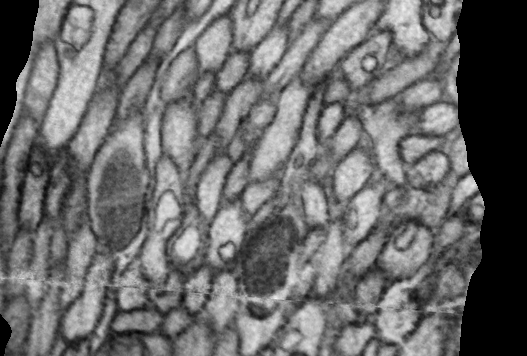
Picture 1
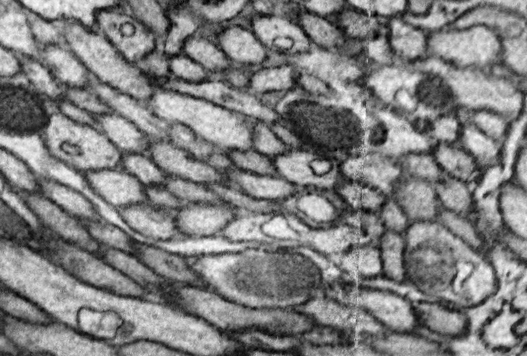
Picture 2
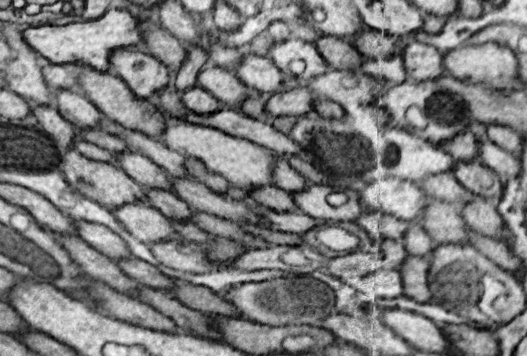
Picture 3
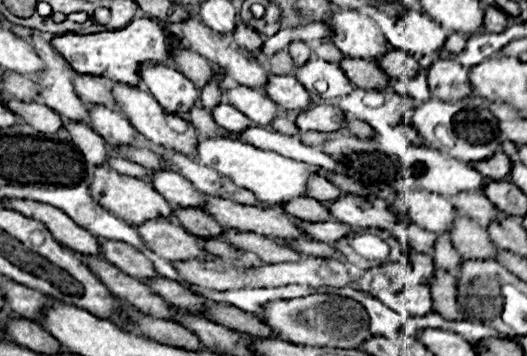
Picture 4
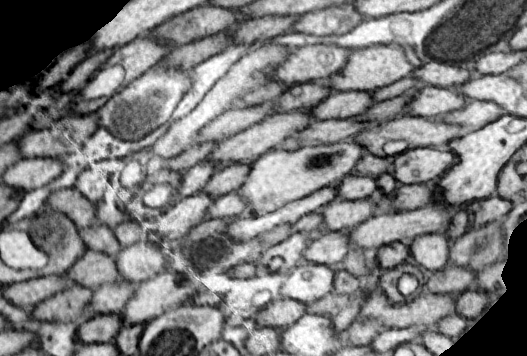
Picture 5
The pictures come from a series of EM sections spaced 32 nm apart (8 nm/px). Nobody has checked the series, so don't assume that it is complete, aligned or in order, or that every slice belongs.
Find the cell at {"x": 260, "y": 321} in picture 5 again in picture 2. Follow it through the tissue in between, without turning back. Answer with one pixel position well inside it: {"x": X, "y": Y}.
{"x": 321, "y": 29}

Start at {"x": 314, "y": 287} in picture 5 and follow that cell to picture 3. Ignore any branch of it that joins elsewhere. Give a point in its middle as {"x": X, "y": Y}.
{"x": 292, "y": 57}

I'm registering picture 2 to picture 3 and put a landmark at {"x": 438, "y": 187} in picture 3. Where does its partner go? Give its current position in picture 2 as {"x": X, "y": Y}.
{"x": 421, "y": 169}

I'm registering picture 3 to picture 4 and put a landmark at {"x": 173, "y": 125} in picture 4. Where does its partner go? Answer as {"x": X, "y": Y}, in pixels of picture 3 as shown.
{"x": 144, "y": 112}

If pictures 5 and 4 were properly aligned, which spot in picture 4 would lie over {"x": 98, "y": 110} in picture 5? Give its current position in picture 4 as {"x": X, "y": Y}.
{"x": 362, "y": 350}

